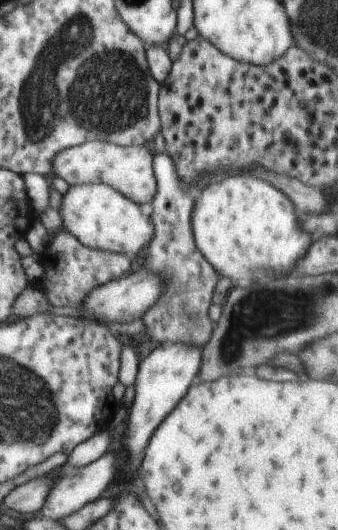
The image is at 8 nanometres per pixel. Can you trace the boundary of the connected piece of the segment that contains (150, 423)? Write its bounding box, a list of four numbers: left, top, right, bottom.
[124,344,201,462]

